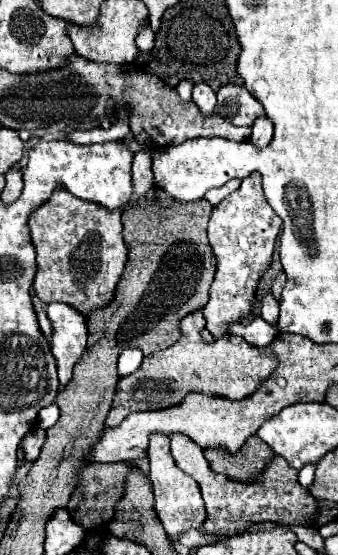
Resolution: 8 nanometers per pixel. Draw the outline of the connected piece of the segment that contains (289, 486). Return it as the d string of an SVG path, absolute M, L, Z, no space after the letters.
M181 433L170 436L171 453L174 461L184 473L188 473L202 489L204 505L208 511L208 519L204 521L204 531L218 533L220 537L230 537L240 533L252 521L276 521L282 525L308 525L312 515L316 513L316 499L310 495L306 487L298 483L298 471L282 461L282 457L274 457L266 471L252 483L238 483L224 475L216 475L204 455L202 449L191 439Z

